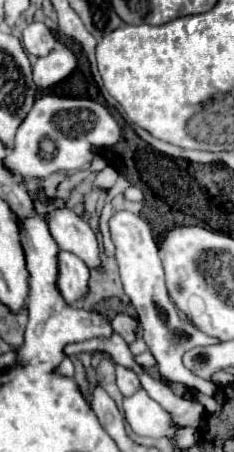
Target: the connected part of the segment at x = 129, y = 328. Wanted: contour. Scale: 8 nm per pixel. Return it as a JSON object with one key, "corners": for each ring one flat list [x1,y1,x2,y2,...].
{"corners":[[117,314,113,320,111,320,111,326,117,334,121,334,129,344,137,338,137,330,139,330,139,322,129,318,127,314]]}

